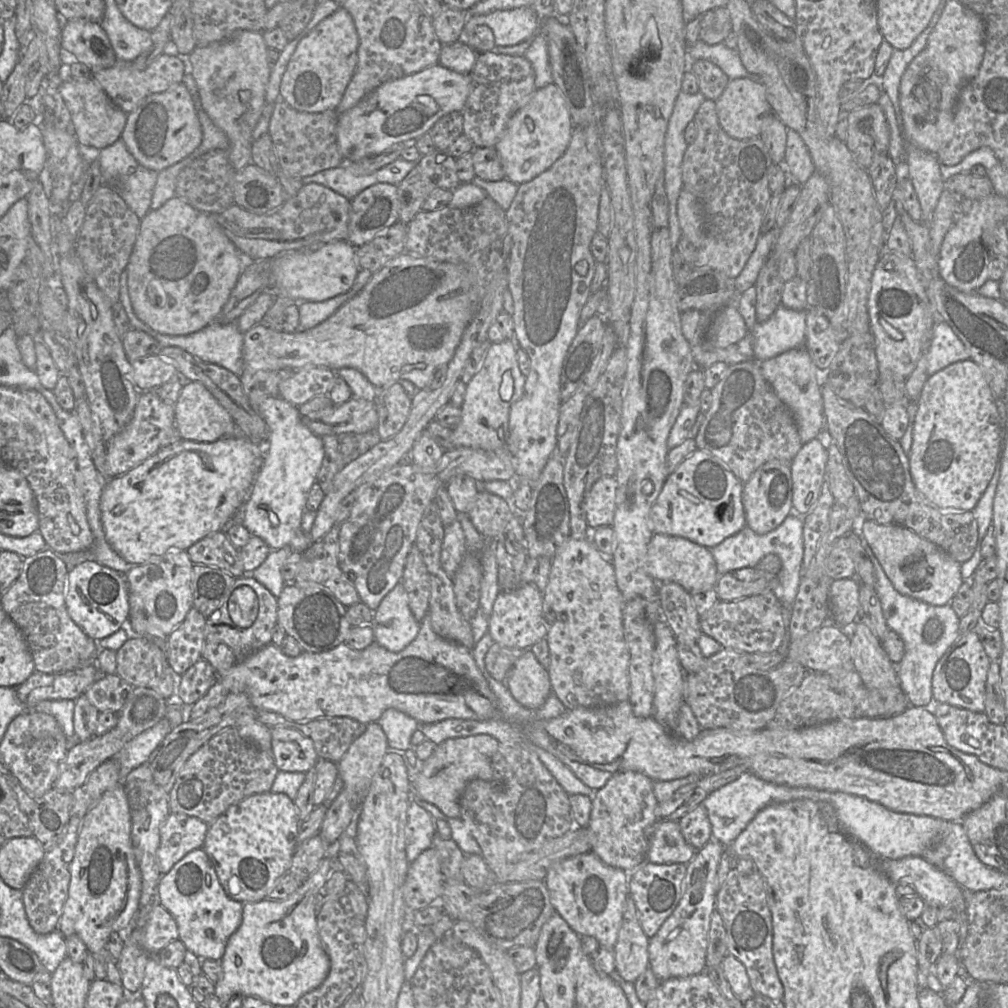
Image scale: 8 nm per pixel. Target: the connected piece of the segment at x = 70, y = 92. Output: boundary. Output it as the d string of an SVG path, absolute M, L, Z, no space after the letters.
M62 77L59 92L71 114L75 138L82 148L102 150L121 138L127 114L111 101L93 77Z

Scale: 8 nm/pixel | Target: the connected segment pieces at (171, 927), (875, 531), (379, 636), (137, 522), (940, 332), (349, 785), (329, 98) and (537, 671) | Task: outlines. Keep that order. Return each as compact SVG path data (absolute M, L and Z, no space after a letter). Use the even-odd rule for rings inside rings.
M155 904L146 915L144 926L134 928L127 935L120 957L116 961L121 976L121 986L127 994L139 993L149 958L157 955L163 948L176 940L179 940L179 932L174 917L162 905Z
M862 519L857 530L872 548L894 588L905 596L934 606L944 606L951 603L965 581L960 562L907 527Z
M399 582L381 601L378 608L374 611L372 624L374 639L380 646L390 652L400 652L408 646L418 635L420 623L418 622L409 607L409 598L401 582ZM387 621L391 622L389 627L384 627Z
M246 436L223 437L212 443L179 440L159 449L154 455L127 473L107 480L100 497L101 522L107 542L125 561L137 566L147 562L153 556L160 556L173 550L187 550L205 536L225 530L232 518L238 512L243 511L243 505L250 497L252 486L262 467L264 458L265 445L254 443Z
M937 321L927 350L927 373L930 376L947 366L970 359L969 352L944 321Z
M377 721L370 722L337 763L338 775L356 811L367 796L372 778L388 752L385 732Z
M339 7L318 23L297 45L280 84L280 98L292 108L310 113L336 109L358 62L359 36L351 14Z
M531 649L515 662L505 684L513 698L523 707L537 709L552 693L549 673Z

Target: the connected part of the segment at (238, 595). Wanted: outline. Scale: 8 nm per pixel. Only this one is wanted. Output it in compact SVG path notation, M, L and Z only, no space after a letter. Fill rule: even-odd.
M249 586L236 589L228 603L228 612L232 621L240 628L250 627L256 620L259 600Z

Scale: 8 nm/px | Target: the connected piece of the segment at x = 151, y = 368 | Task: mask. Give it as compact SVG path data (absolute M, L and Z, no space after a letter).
M158 355L140 358L131 363L133 383L139 392L156 391L178 374L173 365Z

